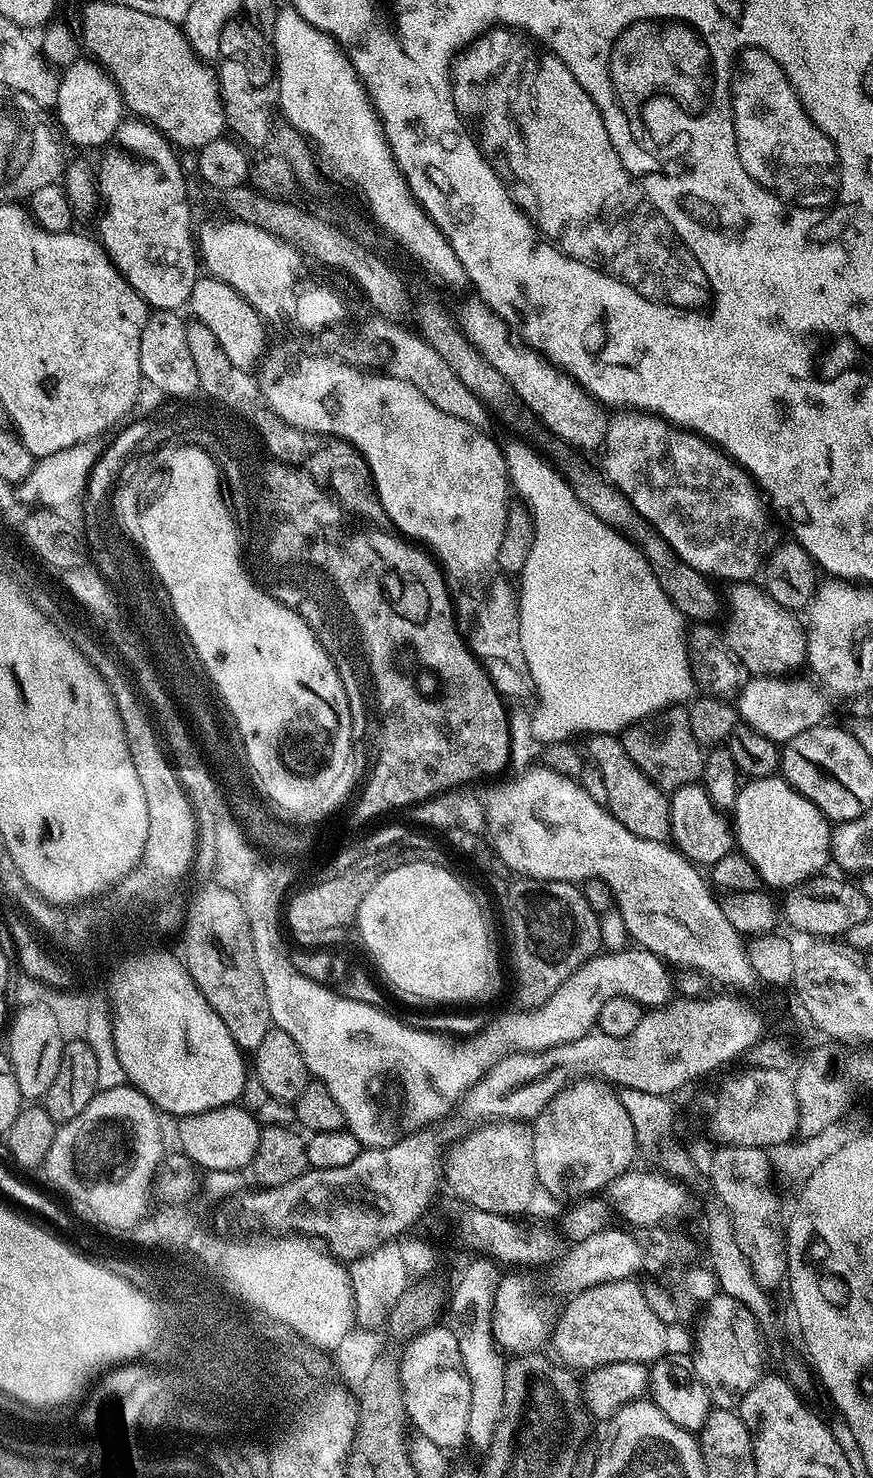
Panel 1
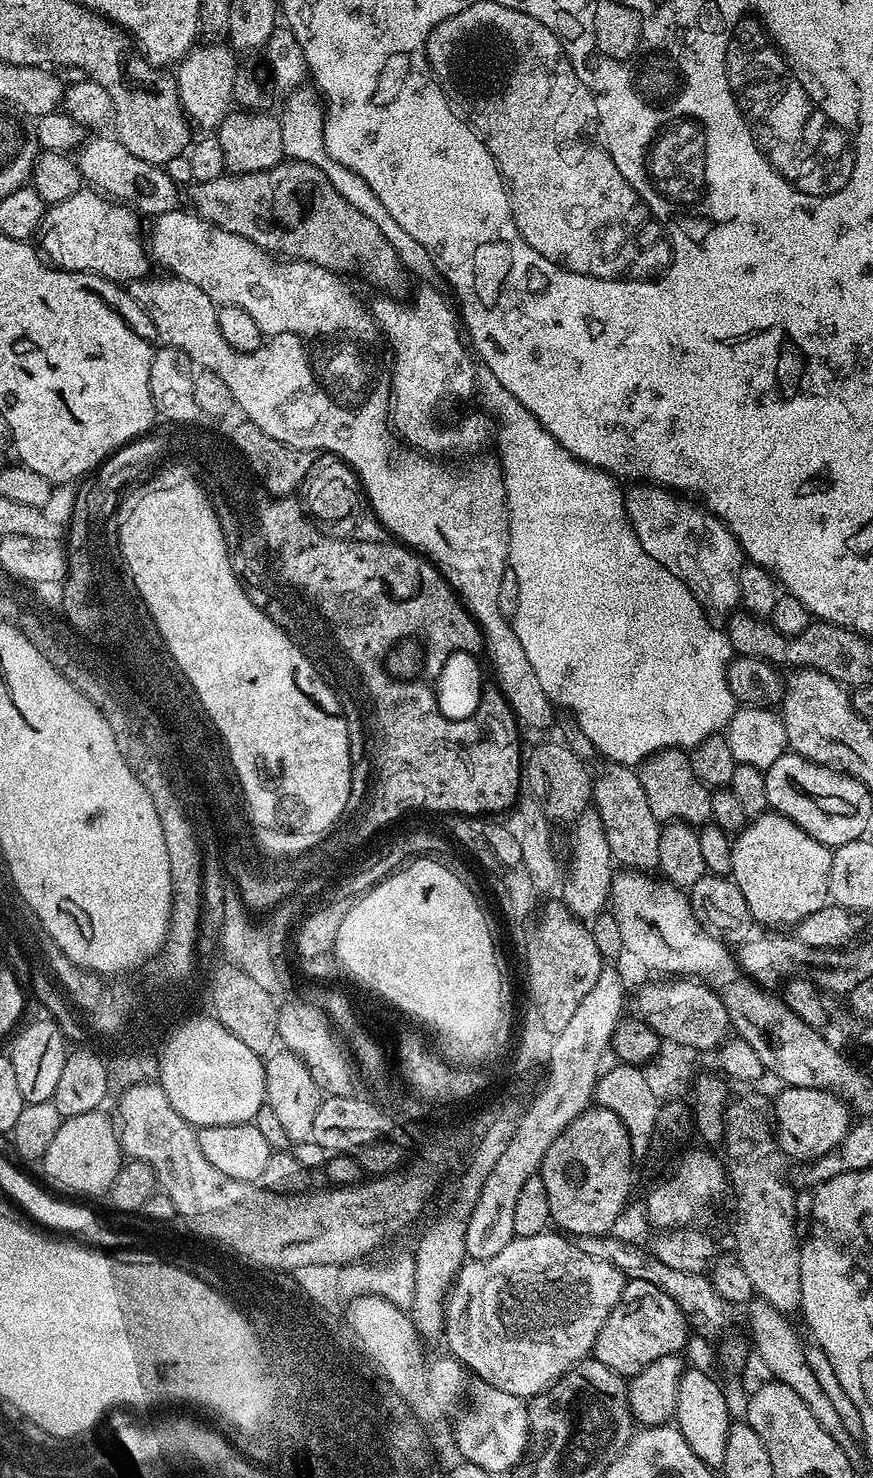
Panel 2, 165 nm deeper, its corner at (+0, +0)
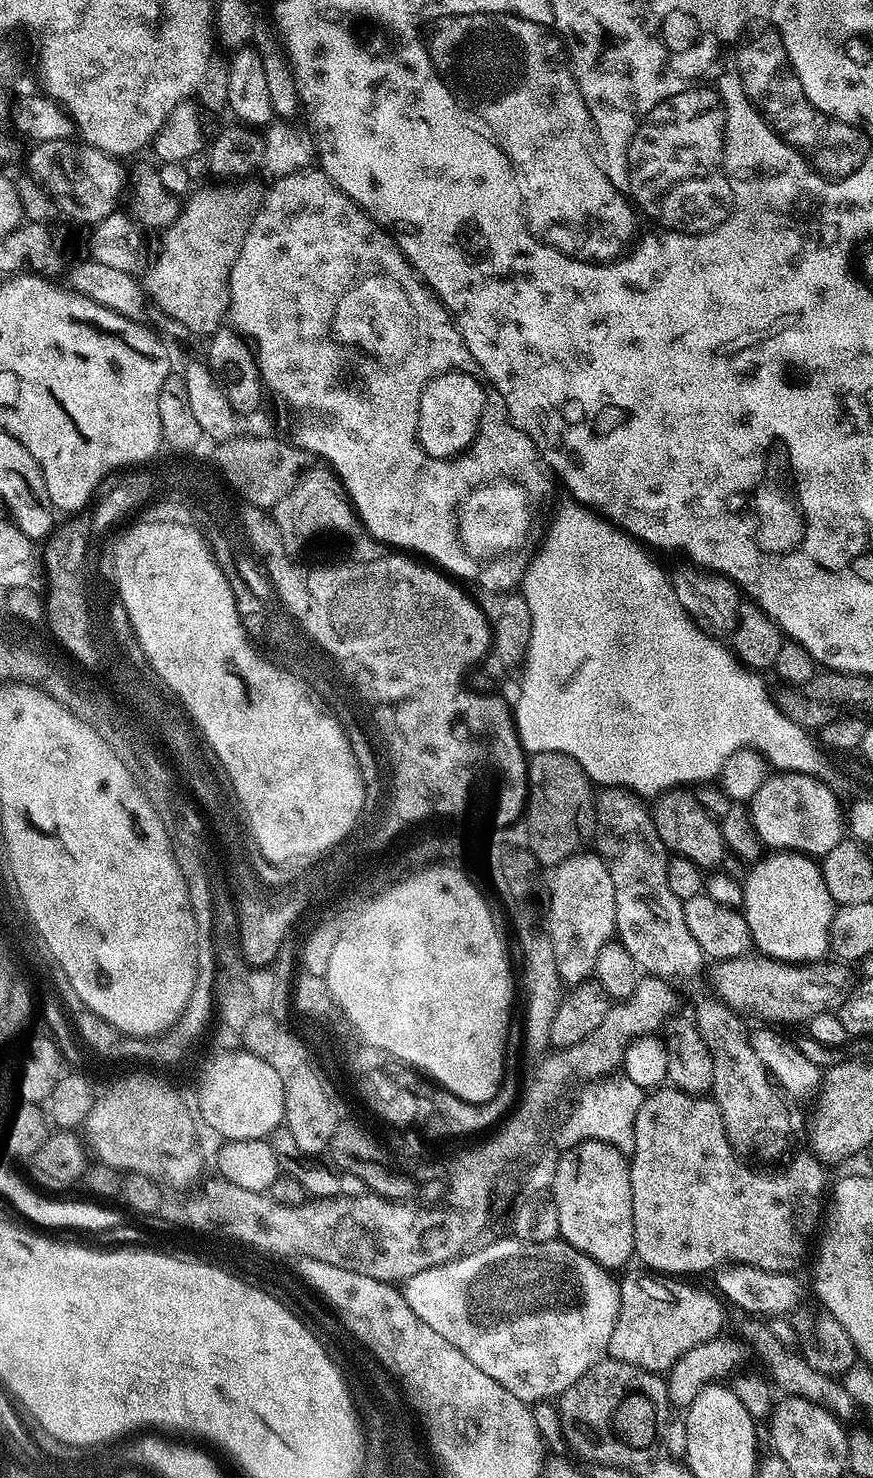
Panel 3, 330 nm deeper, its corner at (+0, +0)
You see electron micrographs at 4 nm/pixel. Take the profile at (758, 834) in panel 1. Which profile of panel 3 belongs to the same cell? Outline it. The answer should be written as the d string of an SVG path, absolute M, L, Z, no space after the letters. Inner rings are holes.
M772 850L757 864L751 865L747 872L748 877L742 880L742 913L749 924L753 945L770 960L799 966L823 961L830 952L828 931L837 905L823 880L821 865L801 852Z

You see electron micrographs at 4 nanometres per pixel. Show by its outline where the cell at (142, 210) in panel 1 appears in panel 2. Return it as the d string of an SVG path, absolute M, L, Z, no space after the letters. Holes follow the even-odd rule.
M84 186L72 197L51 205L45 211L44 221L40 223L38 233L38 241L40 240L41 244L39 247L42 252L42 247L44 247L43 255L55 267L62 268L65 272L98 273L99 276L119 284L145 279L149 275L148 268L152 264L141 235L140 238L137 235L140 228L138 219L140 219L139 215L127 205L111 202L106 196L94 191L91 187Z

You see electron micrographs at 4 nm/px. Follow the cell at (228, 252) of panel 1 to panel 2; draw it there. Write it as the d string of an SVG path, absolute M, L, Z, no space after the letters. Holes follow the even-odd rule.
M177 210L175 212L167 212L161 216L155 217L151 221L152 229L149 230L148 236L146 234L146 248L150 253L151 259L157 264L160 263L165 268L165 273L171 274L177 280L185 280L186 282L194 282L194 286L198 286L198 290L202 290L216 303L218 306L238 306L242 310L246 310L246 314L250 314L250 318L254 318L254 322L258 322L258 330L265 337L271 338L281 331L294 331L305 334L315 334L317 331L328 330L331 325L336 325L337 328L367 328L371 315L364 312L364 304L358 297L352 293L352 288L343 280L343 275L337 274L333 269L323 268L317 264L313 264L310 260L302 260L299 258L293 259L291 262L284 262L288 264L272 264L273 257L265 252L263 248L259 248L254 242L250 242L246 238L242 238L238 234L230 234L230 230L222 230L217 224L206 222L202 217L196 215L190 210Z

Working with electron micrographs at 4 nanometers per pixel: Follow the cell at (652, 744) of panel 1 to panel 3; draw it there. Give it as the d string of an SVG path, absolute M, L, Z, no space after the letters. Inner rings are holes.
M673 790L659 797L651 809L658 835L672 856L681 856L694 863L701 870L716 870L726 857L720 821L703 808L697 793L692 790Z

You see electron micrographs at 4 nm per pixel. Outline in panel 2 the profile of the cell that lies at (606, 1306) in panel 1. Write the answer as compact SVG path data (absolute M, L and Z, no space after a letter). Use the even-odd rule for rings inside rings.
M628 1280L620 1301L614 1306L598 1334L591 1355L602 1362L602 1366L610 1366L610 1370L631 1378L646 1370L646 1366L650 1366L650 1362L658 1358L683 1353L689 1335L690 1321L674 1302L674 1298L670 1298L670 1294L650 1282Z

